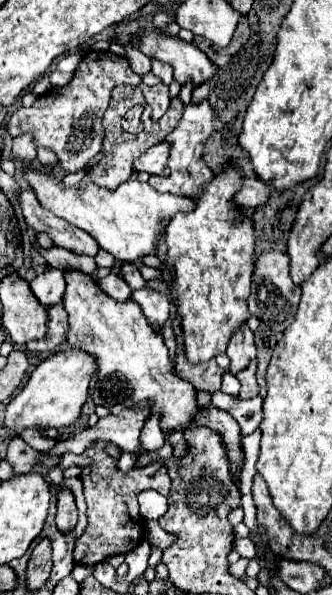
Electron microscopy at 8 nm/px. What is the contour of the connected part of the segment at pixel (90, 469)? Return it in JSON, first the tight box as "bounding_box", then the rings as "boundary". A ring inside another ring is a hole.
{"bounding_box":[60,447,171,567],"boundary":[[[94,447],[86,449],[82,455],[64,453],[60,461],[60,469],[68,469],[72,465],[82,467],[84,497],[88,505],[88,511],[86,511],[88,525],[84,535],[74,545],[74,561],[78,565],[96,567],[96,563],[102,563],[112,555],[132,551],[144,535],[144,519],[138,511],[136,497],[140,491],[148,489],[154,489],[168,496],[171,490],[171,479],[168,477],[166,465],[152,463],[152,465],[146,465],[146,469],[132,469],[128,473],[120,473],[116,467],[116,461],[112,461],[104,451],[98,451]]]}

